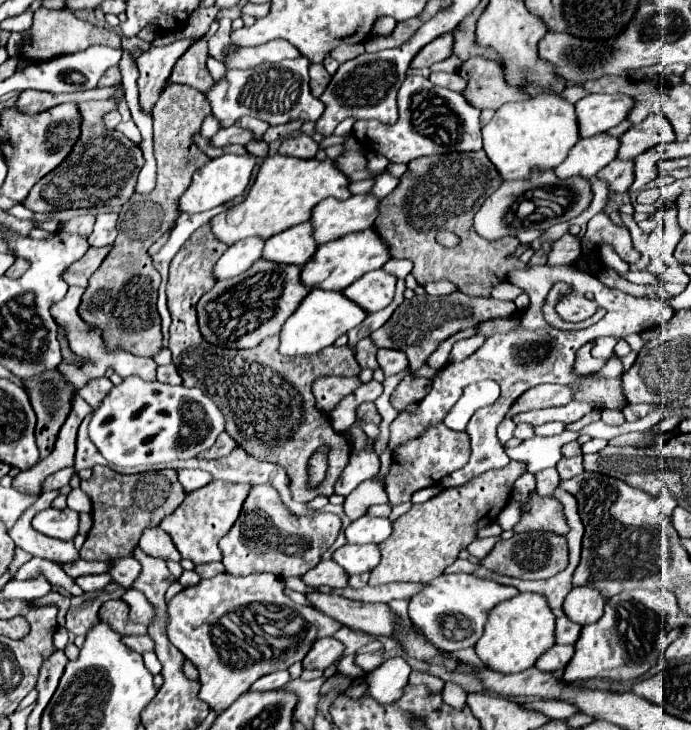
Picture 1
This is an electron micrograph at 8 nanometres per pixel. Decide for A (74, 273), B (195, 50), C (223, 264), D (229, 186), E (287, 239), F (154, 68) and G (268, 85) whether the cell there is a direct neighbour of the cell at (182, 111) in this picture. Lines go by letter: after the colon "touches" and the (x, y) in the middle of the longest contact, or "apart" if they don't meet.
A: touches (99, 266)
B: touches (187, 85)
C: apart
D: touches (191, 180)
E: apart
F: touches (157, 99)
G: touches (208, 102)

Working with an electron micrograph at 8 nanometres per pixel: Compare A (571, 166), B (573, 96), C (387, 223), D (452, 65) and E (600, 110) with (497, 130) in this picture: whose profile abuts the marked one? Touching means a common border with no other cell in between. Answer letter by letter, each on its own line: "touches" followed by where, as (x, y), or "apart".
A: touches (567, 154)
B: touches (565, 99)
C: touches (493, 164)
D: apart
E: touches (578, 121)

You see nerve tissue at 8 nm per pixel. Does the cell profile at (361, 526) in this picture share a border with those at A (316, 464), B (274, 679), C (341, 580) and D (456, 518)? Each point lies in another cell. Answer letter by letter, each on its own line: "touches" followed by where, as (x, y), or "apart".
A: apart
B: apart
C: apart
D: touches (388, 535)

